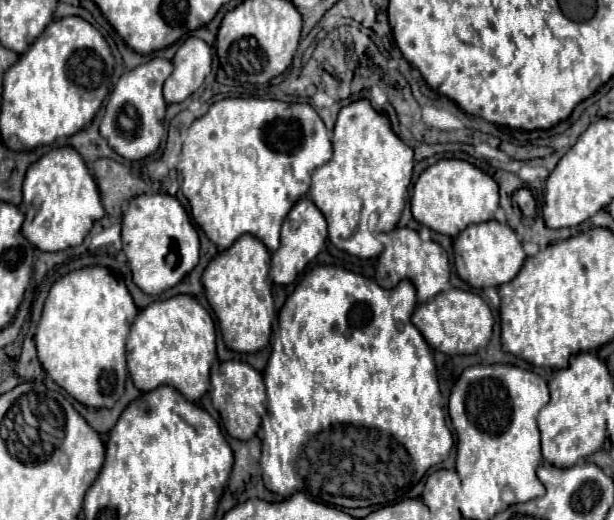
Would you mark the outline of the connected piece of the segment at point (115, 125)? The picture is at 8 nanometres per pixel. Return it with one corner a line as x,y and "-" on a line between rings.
154,57
148,63
142,63
136,69
126,71
114,85
104,111
104,119
100,123
100,133
102,137
106,137
108,145
124,159
138,161
152,155
158,149
164,135
164,111
166,111
162,83
164,79
168,79
170,73
172,73
172,61

